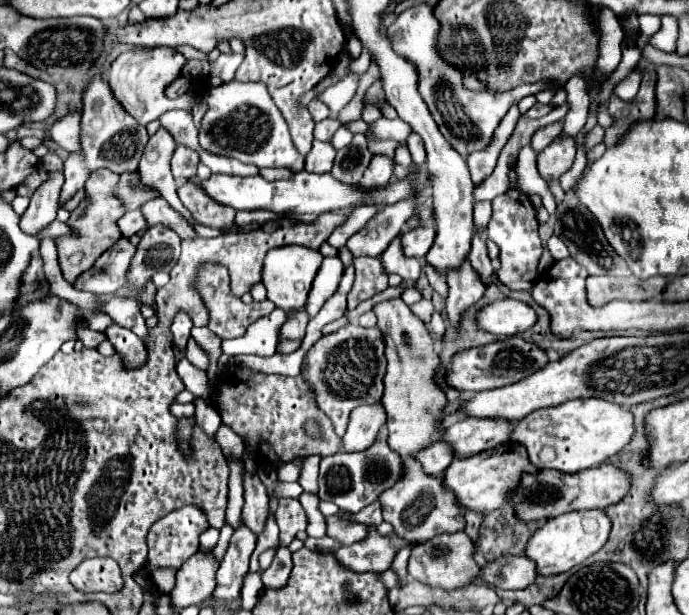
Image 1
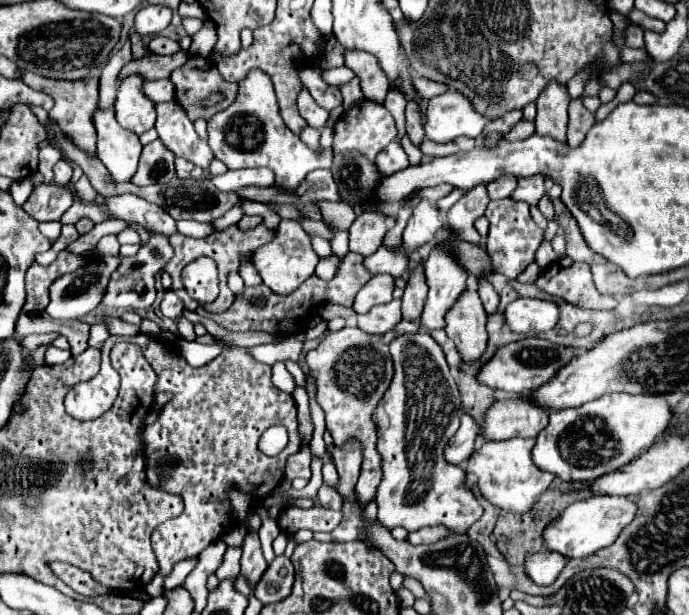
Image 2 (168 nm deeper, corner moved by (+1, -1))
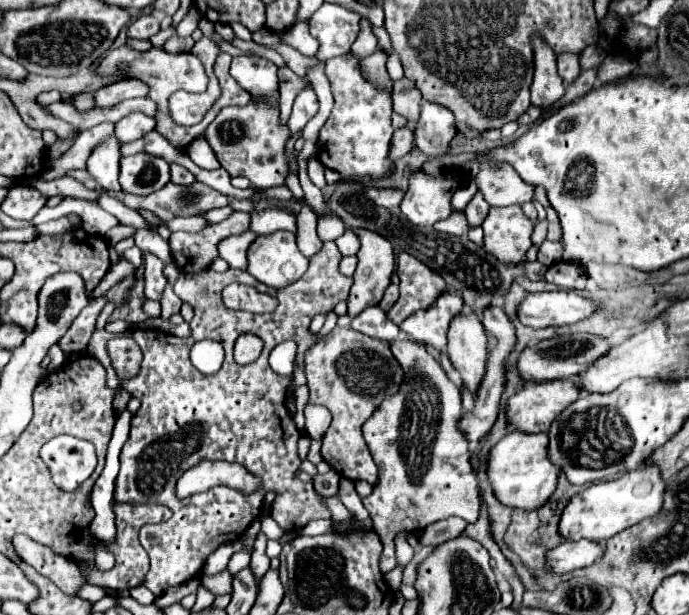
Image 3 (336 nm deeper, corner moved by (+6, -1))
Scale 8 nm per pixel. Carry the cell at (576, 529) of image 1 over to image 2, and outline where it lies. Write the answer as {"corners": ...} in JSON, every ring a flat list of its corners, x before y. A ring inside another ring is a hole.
{"corners":[[589,496,569,504,563,514,559,514,543,532,545,548,561,552,567,558,585,558,601,548,607,548,615,542,625,526,633,522,637,514,637,498,631,496]]}

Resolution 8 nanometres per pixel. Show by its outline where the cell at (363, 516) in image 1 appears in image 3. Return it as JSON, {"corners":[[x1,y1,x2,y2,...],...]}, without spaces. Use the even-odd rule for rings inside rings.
{"corners":[[334,328,322,342,306,350,304,374,310,388,310,402,322,404,332,412,332,426,322,438,324,460,348,480,364,480,374,484,378,468,370,458,362,438,362,424,372,416,380,402,398,392,402,368,390,352,390,344,358,334,350,328]]}

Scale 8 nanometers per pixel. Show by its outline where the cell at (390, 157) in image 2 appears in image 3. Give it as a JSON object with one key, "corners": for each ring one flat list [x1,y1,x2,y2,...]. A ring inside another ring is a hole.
{"corners":[[402,128,402,130,396,130,394,136,392,136,392,142,390,142,390,158,392,160,398,160,402,156,406,156,414,146,414,136,408,128]]}

